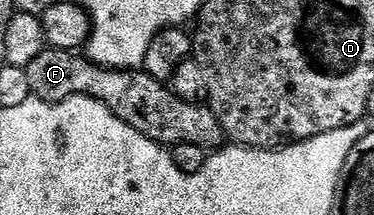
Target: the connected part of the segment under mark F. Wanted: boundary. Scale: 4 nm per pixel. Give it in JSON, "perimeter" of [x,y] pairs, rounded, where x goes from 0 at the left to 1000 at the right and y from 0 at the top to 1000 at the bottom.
{"perimeter":[[[126,223],[67,307],[83,442],[110,474],[168,474],[222,437],[273,474],[332,577],[364,595],[396,651],[428,679],[463,688],[481,670],[524,670],[524,688],[570,707],[596,693],[607,656],[588,558],[561,516],[559,488],[503,484],[481,465],[436,386],[369,316],[286,316],[259,307],[238,265],[193,233]]]}

